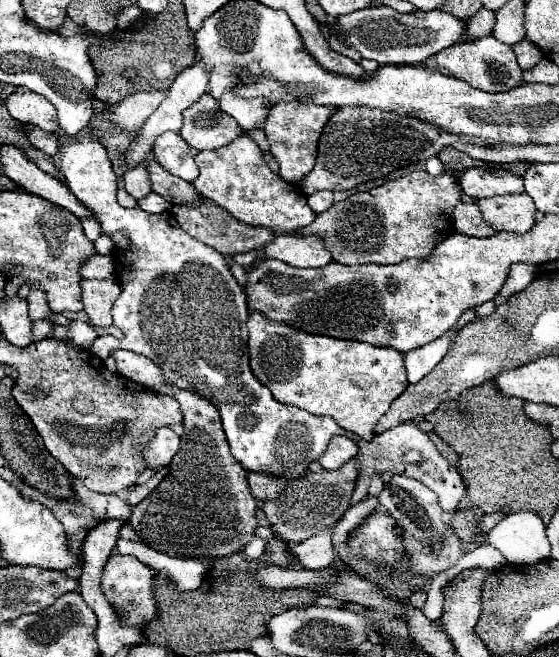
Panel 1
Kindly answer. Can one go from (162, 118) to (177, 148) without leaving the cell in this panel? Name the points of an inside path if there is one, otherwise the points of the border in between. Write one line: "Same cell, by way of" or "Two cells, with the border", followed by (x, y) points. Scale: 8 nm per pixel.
Two cells, with the border (151, 157), (153, 145), (154, 142), (158, 139), (158, 136), (161, 136), (162, 134), (164, 134), (164, 132), (169, 131), (180, 133)

